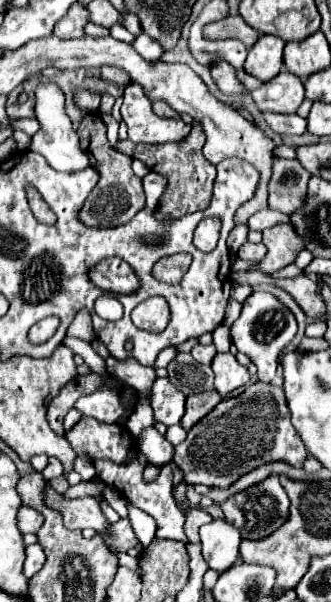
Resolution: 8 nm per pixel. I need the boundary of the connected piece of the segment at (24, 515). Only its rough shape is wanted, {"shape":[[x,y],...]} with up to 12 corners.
{"shape":[[21,507],[19,527],[37,533],[43,525],[41,511]]}

